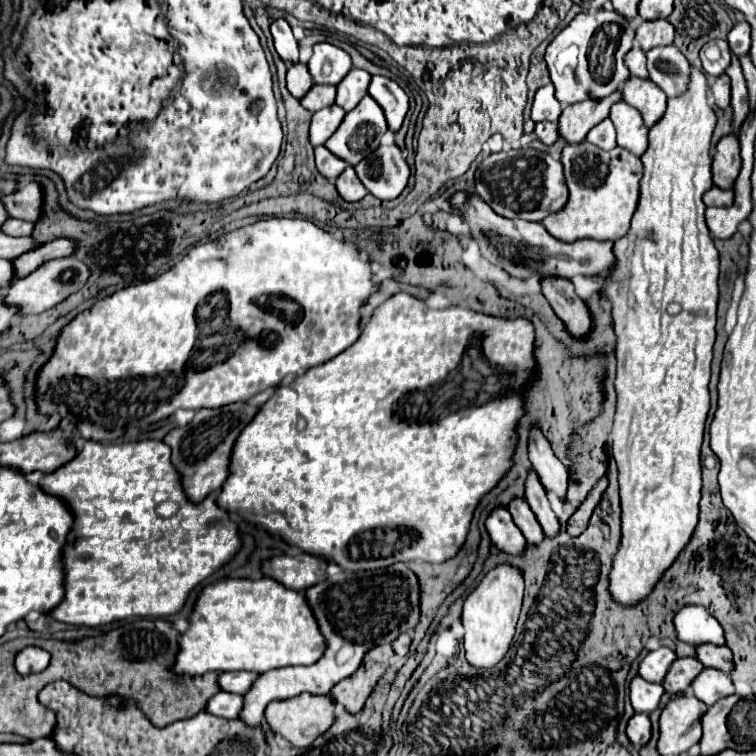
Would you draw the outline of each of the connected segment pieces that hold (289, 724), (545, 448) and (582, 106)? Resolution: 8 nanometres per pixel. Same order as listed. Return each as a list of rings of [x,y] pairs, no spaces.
[[[301,693],[299,697],[271,701],[265,709],[265,717],[267,717],[267,723],[273,733],[281,733],[295,747],[309,747],[321,733],[325,733],[333,725],[333,721],[335,721],[333,711],[335,711],[335,701],[331,695]]]
[[[539,431],[531,433],[529,459],[533,463],[533,469],[541,477],[541,485],[545,487],[545,491],[551,491],[561,501],[565,501],[567,485],[569,485],[569,473],[567,473],[565,465],[551,451],[549,441]]]
[[[613,93],[601,101],[581,101],[577,105],[567,105],[559,117],[559,135],[567,143],[581,143],[587,133],[609,115],[609,109],[621,93]]]

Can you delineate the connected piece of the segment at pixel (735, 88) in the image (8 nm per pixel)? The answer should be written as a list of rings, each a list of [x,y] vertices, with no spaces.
[[[733,55],[731,65],[725,73],[731,77],[731,109],[733,109],[731,127],[733,127],[733,135],[737,137],[737,129],[741,129],[741,121],[745,121],[745,117],[749,115],[749,91],[737,55]]]

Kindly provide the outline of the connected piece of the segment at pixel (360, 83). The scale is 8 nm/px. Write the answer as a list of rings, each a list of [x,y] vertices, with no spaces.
[[[351,69],[347,77],[337,85],[337,105],[345,111],[351,111],[365,95],[369,87],[369,73],[363,69]]]

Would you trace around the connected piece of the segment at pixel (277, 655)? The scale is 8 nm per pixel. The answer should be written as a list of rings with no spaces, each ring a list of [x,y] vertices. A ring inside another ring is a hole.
[[[271,577],[261,579],[225,579],[201,589],[191,615],[191,627],[179,639],[179,655],[173,665],[177,675],[205,675],[209,671],[255,671],[265,673],[269,669],[287,665],[313,665],[321,653],[325,653],[325,637],[317,629],[317,619],[303,591],[289,589]]]

